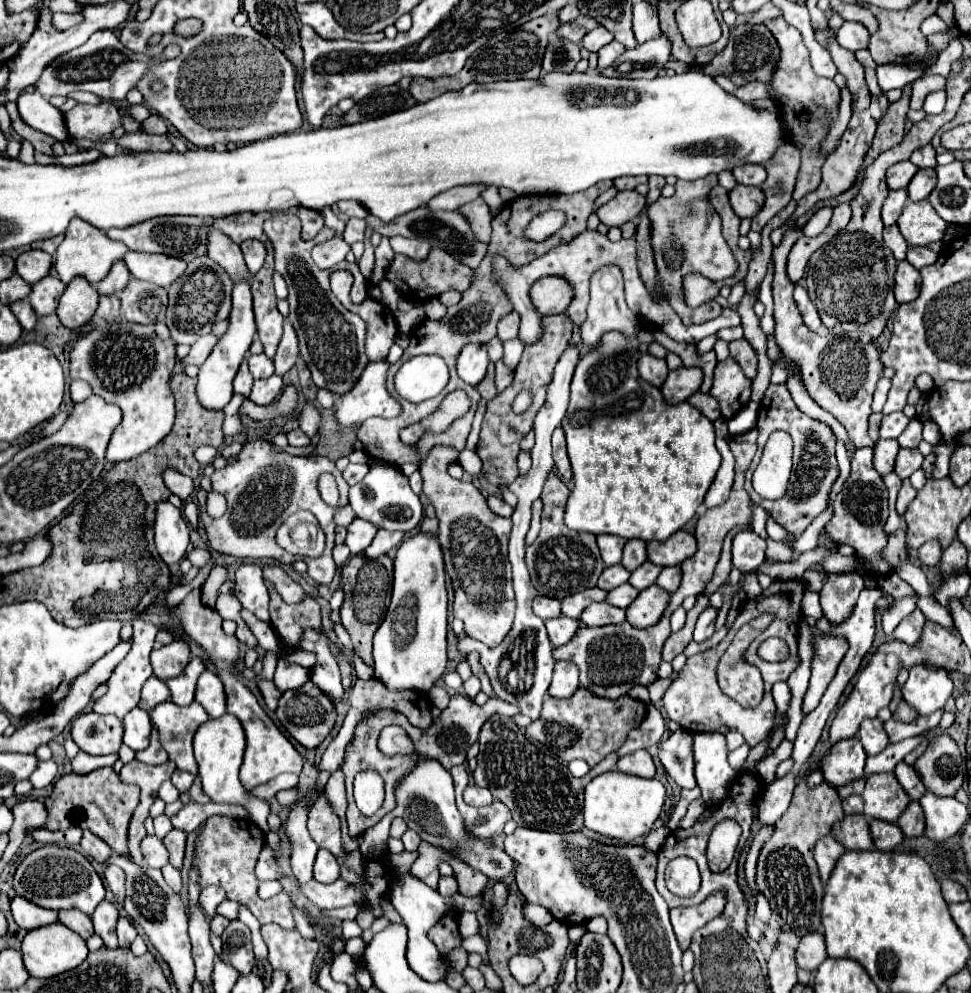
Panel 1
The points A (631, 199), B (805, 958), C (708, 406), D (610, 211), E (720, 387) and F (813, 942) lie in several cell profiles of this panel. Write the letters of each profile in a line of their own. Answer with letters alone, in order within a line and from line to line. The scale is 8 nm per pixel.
A D
B F
C
E

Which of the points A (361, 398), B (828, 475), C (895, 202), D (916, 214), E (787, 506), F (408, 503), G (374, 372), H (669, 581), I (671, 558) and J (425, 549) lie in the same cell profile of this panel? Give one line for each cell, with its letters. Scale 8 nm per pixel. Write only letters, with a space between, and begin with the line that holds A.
A G
B E
C
D
F
H
I
J

